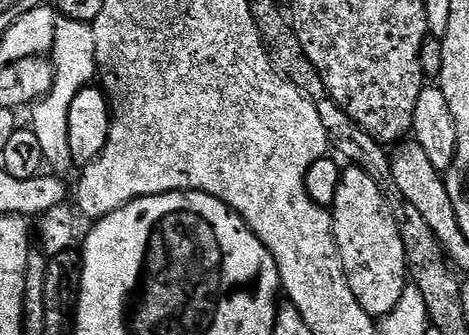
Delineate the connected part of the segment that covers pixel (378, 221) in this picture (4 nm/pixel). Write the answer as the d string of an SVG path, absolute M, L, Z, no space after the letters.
M346 166L332 191L333 236L351 293L355 293L355 301L363 305L368 315L382 318L393 311L407 286L404 245L398 226L386 208L383 194L379 193L379 185L363 168Z

